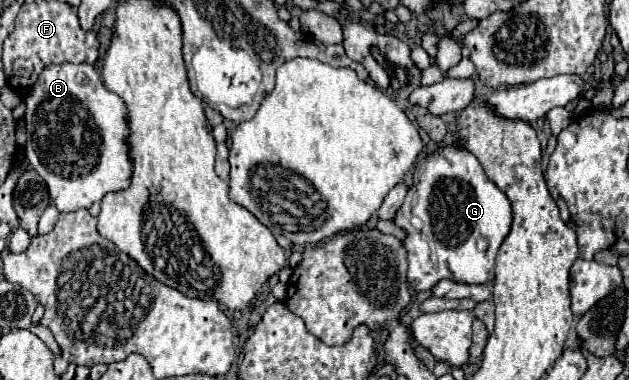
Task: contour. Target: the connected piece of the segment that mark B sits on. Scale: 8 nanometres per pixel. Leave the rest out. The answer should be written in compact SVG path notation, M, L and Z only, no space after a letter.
M62 63L62 65L48 65L32 91L26 95L26 113L24 113L24 123L26 123L26 157L34 171L46 181L48 193L62 213L78 211L82 207L90 207L92 203L100 201L106 193L110 191L120 191L130 183L130 173L132 165L128 159L128 149L126 149L126 133L128 133L128 117L126 117L126 105L124 101L110 93L96 69L88 63L82 65L72 65L72 63Z

